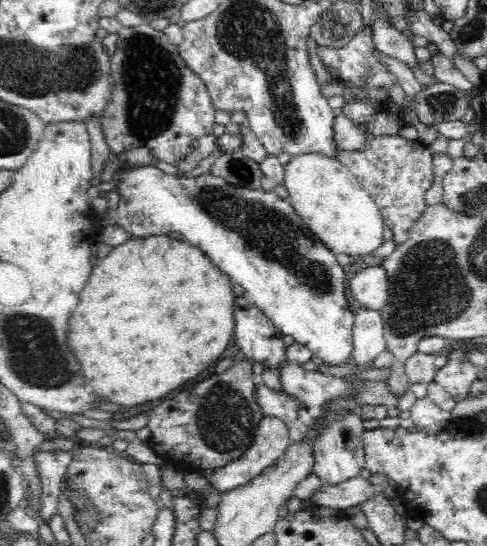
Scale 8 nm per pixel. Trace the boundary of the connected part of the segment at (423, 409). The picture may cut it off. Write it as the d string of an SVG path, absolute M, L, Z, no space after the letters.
M429 397L419 398L410 409L411 420L417 430L425 433L437 433L445 429L453 418L450 411L441 410Z

